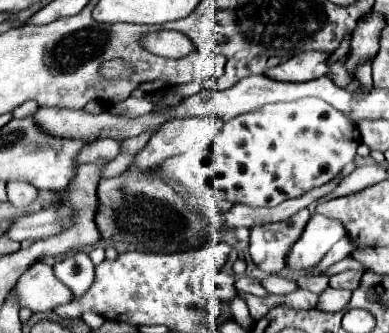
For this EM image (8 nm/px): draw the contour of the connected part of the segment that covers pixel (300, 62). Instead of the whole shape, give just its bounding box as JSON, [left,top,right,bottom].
[266,53,326,83]

